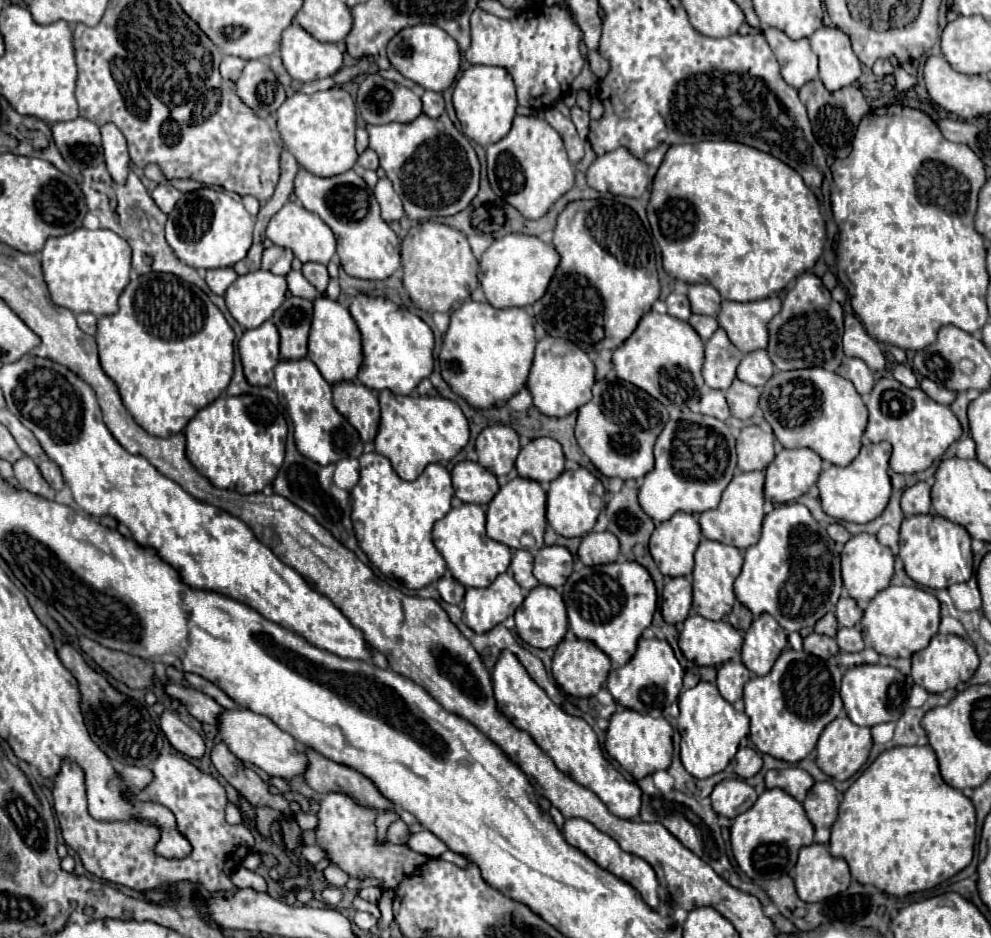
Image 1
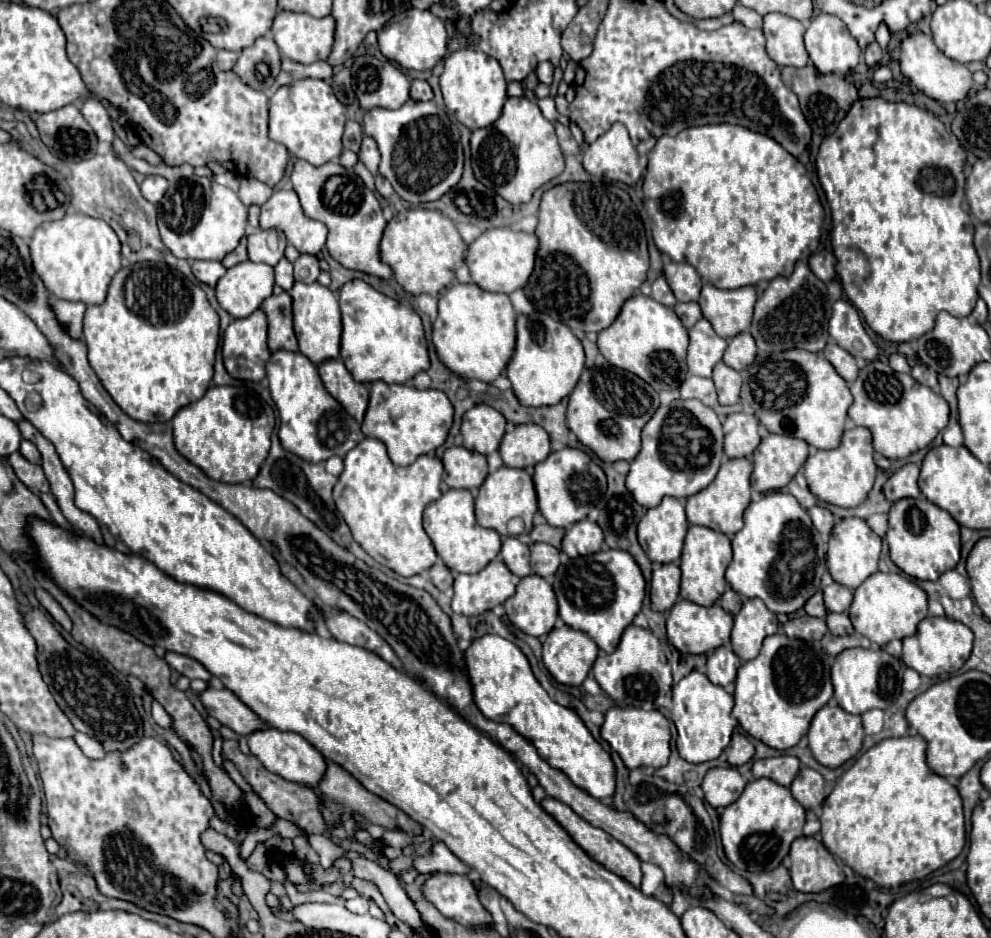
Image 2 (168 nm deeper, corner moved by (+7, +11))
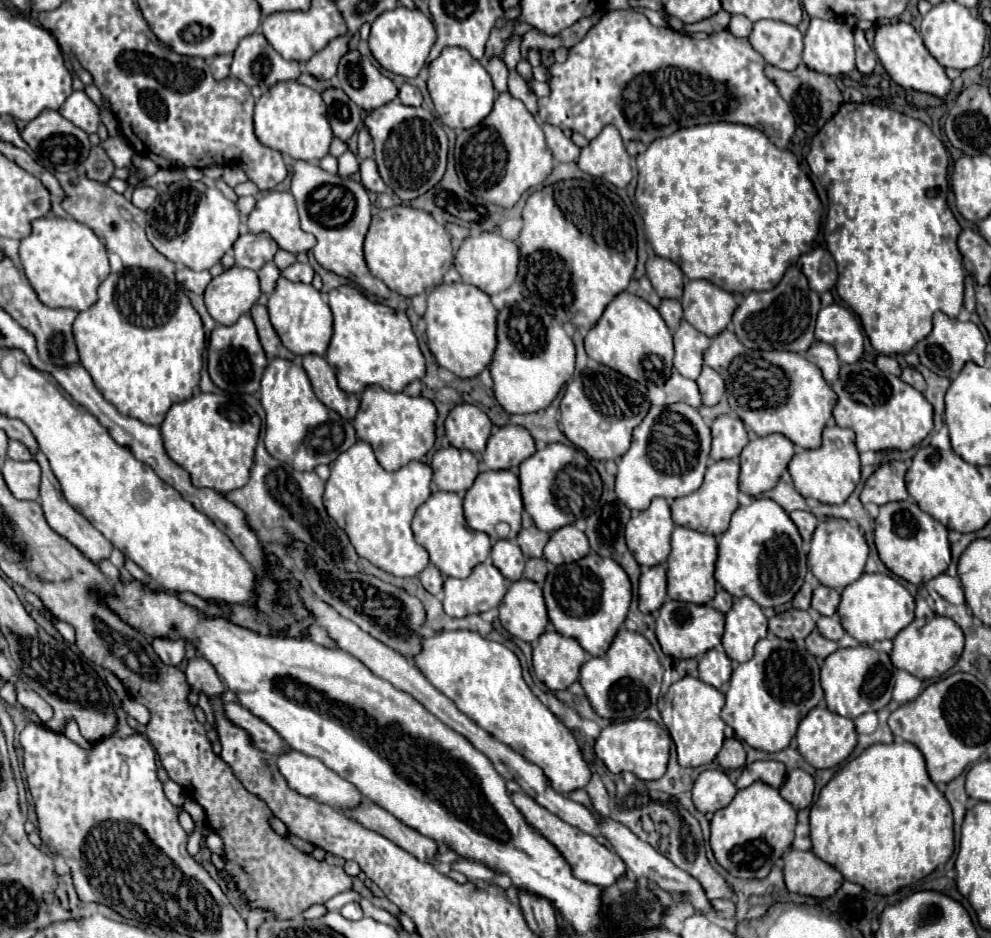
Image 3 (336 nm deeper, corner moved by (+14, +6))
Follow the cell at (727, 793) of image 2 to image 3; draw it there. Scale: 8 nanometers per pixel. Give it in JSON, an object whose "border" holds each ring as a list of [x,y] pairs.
{"border":[[[702,771],[694,781],[692,801],[702,813],[716,813],[734,799],[736,791],[736,785],[728,779],[724,771]]]}

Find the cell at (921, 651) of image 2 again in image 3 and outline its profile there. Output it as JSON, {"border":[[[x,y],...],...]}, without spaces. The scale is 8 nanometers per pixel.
{"border":[[[934,615],[932,619],[914,619],[906,629],[902,629],[894,637],[890,659],[895,668],[908,671],[918,679],[938,679],[958,663],[962,649],[964,633],[960,627],[948,617]]]}

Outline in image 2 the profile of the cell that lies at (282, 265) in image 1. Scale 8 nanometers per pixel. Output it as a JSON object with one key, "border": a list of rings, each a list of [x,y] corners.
{"border":[[[257,230],[247,236],[247,252],[251,262],[265,262],[275,266],[285,252],[285,234],[279,230]]]}

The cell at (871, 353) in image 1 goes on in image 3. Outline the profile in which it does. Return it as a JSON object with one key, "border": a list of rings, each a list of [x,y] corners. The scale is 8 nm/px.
{"border":[[[838,303],[820,309],[816,339],[832,345],[842,363],[856,363],[864,353],[864,337],[856,317]]]}

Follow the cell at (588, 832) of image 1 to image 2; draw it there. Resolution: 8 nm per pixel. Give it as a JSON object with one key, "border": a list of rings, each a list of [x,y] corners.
{"border":[[[551,796],[543,798],[539,804],[541,804],[541,808],[543,808],[549,816],[553,816],[553,818],[559,822],[561,828],[565,828],[565,832],[573,838],[573,842],[575,842],[577,846],[581,846],[581,848],[587,852],[589,858],[593,858],[595,862],[599,862],[603,868],[607,868],[609,872],[617,874],[619,878],[627,880],[627,882],[633,884],[635,888],[641,886],[641,862],[639,862],[639,858],[637,858],[627,846],[623,846],[619,840],[615,840],[615,838],[613,838],[611,834],[607,834],[605,830],[591,826],[591,824],[585,822],[581,816],[577,816],[567,804],[563,804],[563,802],[559,802],[559,800],[551,798]]]}

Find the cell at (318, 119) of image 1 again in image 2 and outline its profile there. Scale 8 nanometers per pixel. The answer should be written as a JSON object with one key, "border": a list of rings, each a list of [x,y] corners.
{"border":[[[295,80],[289,86],[281,86],[269,100],[269,138],[283,144],[293,156],[307,160],[313,166],[339,158],[343,150],[343,126],[345,110],[325,80]]]}

